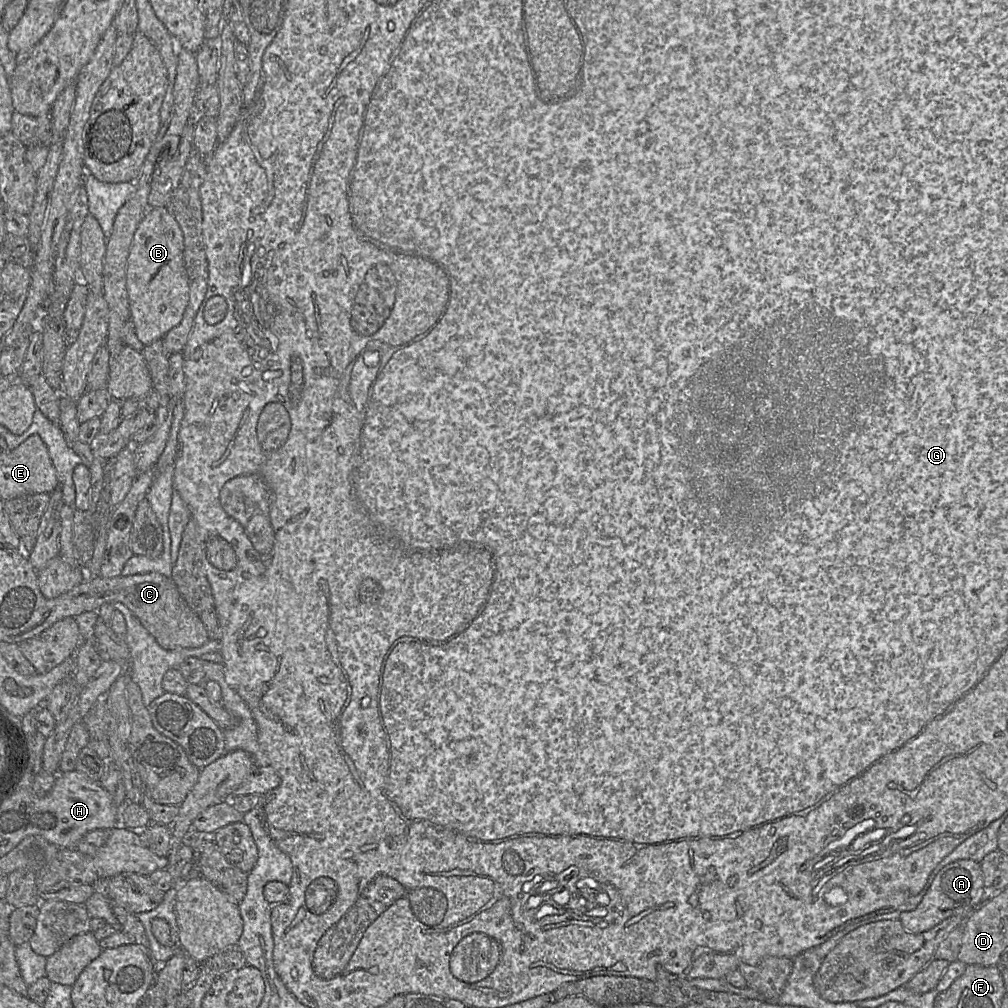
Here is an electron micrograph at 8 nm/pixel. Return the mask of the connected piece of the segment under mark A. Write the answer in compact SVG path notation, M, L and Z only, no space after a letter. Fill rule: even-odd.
M957 860L939 871L919 905L914 910L901 913L899 921L905 931L921 934L951 916L973 912L985 900L986 889L980 864L972 860Z

